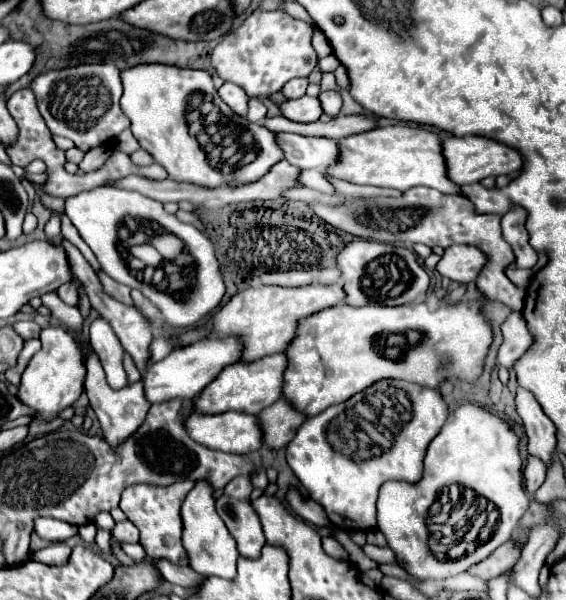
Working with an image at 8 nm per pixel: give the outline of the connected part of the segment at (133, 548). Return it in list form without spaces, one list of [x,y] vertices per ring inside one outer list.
[[[122,543],[122,551],[124,551],[128,557],[132,557],[134,561],[144,561],[144,557],[146,557],[140,543],[136,543],[136,545],[132,545],[132,543]]]

